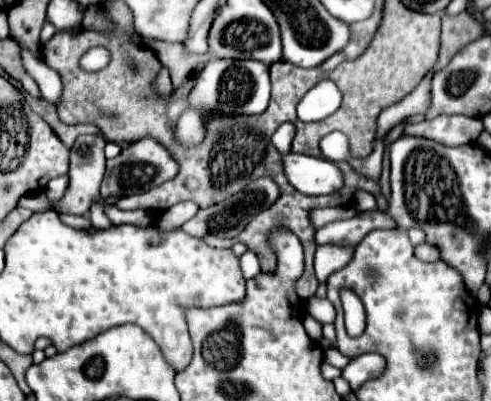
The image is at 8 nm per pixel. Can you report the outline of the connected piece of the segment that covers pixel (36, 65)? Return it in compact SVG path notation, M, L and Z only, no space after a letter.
M22 48L22 58L24 58L24 66L26 70L34 76L34 80L38 82L40 86L40 92L42 96L58 106L60 100L62 100L62 88L60 88L60 76L58 72L54 72L52 68L48 68L40 58L34 58L26 48Z

